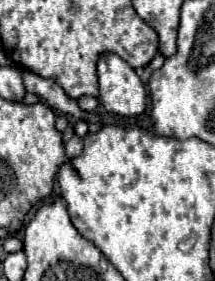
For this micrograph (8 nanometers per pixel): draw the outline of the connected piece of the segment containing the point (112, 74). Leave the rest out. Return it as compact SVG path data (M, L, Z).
M109 53L97 63L99 75L99 101L101 105L121 117L137 117L147 107L145 83L137 71L129 67L121 57Z

